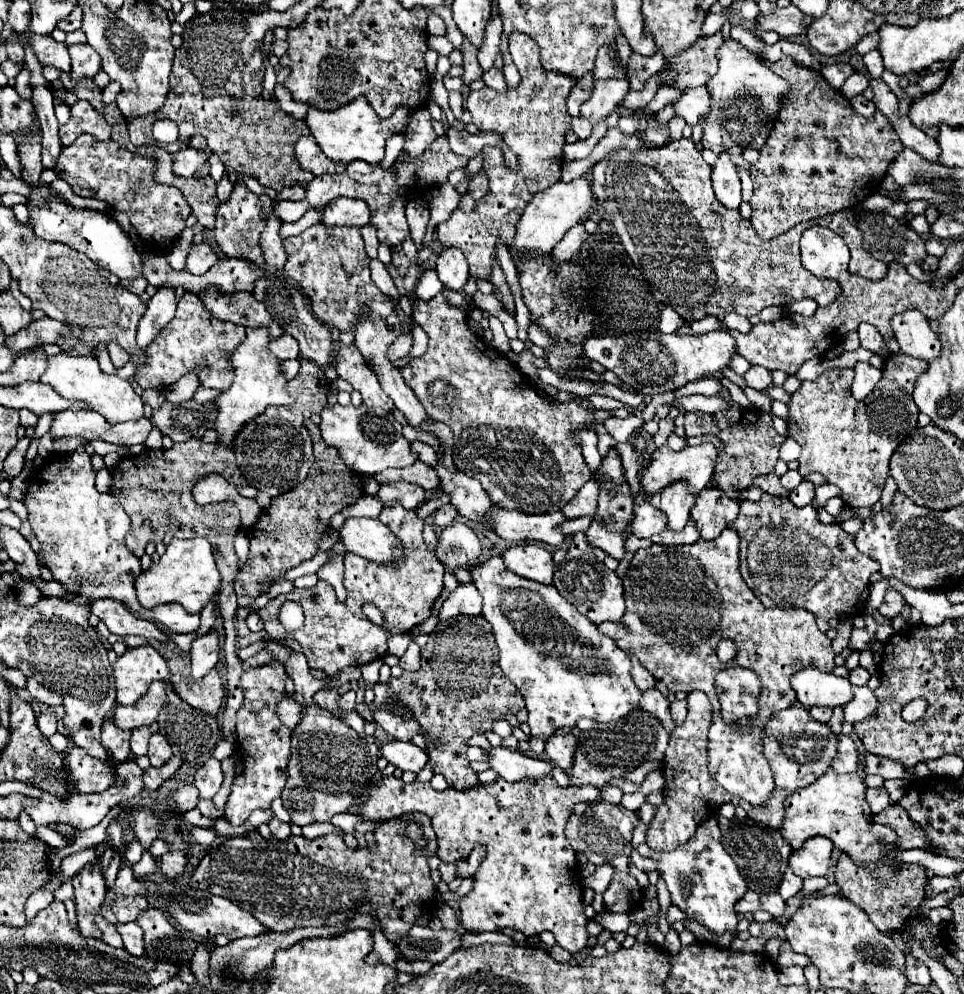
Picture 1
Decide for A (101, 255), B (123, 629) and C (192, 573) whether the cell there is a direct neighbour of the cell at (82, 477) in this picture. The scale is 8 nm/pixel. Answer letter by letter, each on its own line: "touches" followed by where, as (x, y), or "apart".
A: apart
B: touches (110, 597)
C: touches (160, 604)

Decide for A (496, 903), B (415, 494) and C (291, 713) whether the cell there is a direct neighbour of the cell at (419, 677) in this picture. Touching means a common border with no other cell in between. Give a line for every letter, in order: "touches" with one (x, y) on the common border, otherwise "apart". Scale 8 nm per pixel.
A: touches (464, 789)
B: apart
C: apart

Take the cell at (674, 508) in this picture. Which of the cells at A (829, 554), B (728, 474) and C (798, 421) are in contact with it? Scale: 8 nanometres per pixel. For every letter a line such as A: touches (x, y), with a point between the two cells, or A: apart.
A: apart
B: apart
C: apart

